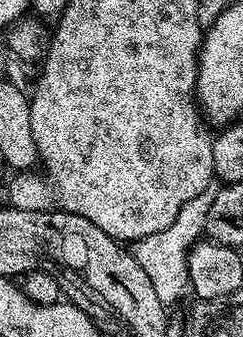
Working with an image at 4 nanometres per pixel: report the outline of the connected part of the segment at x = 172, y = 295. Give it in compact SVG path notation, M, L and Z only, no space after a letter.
M213 179L196 197L187 201L177 213L177 220L169 225L169 229L160 233L150 234L149 237L136 240L131 247L135 260L142 265L145 273L148 274L157 292L157 297L165 305L172 305L183 293L186 292L190 279L188 277L188 253L192 245L202 238L205 233L205 220L209 215L210 206L222 187L219 180Z

